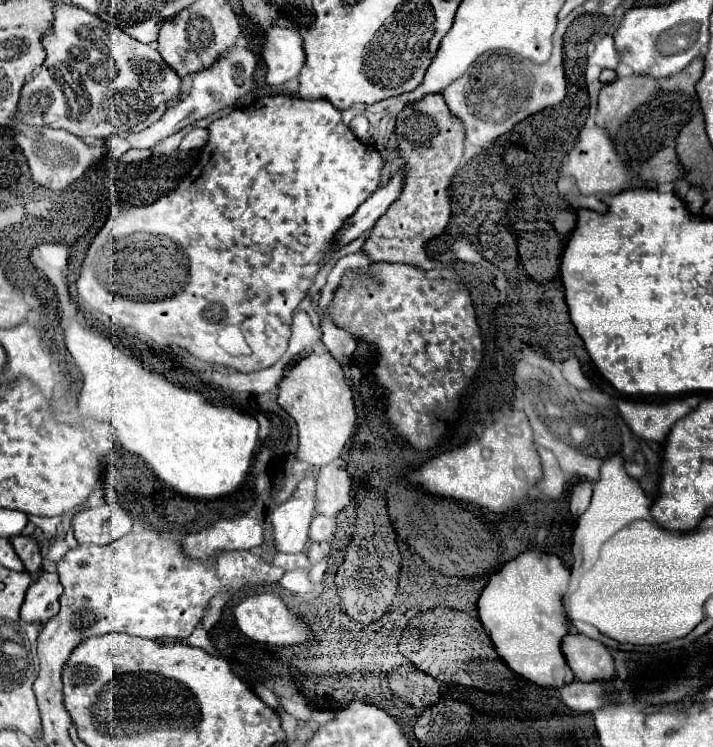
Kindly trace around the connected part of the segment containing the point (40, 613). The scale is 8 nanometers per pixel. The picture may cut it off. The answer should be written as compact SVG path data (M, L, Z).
M41 573L39 579L29 587L25 603L21 605L21 621L25 623L47 623L59 611L59 577L55 573Z

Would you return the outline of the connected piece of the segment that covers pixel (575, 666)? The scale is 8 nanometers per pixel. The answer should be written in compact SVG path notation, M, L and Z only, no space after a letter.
M569 633L563 637L563 655L567 659L567 665L575 673L575 679L581 681L595 681L599 679L604 683L609 683L615 687L622 680L615 679L615 665L611 651L595 639L589 639L581 633Z

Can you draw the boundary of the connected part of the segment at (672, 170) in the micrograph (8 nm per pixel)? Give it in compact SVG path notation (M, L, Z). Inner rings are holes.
M663 147L639 169L641 179L655 183L669 183L681 179L683 175L685 175L685 167L679 163L679 157L673 147Z

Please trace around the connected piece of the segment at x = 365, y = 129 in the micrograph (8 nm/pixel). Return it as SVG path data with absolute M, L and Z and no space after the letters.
M357 115L351 123L349 123L349 127L351 127L351 131L355 131L355 135L357 135L357 139L361 139L361 141L369 141L371 137L369 137L369 121L363 117L363 115Z

